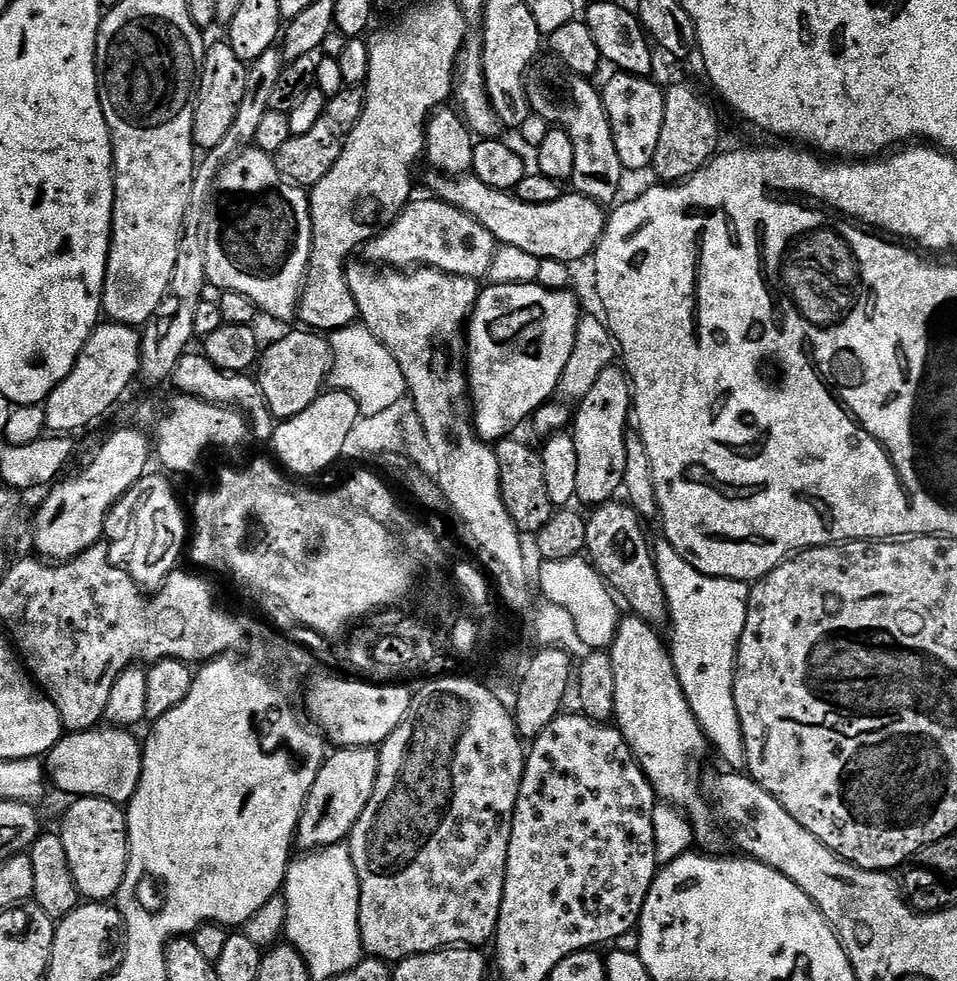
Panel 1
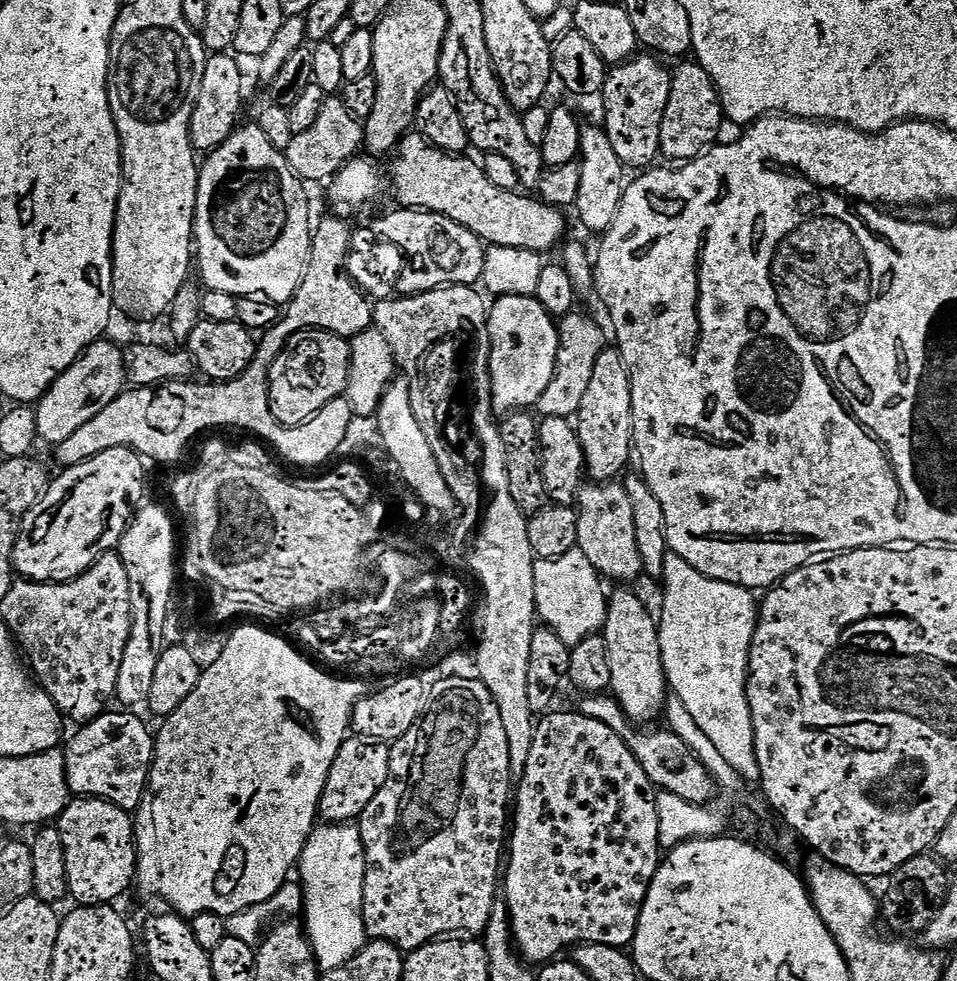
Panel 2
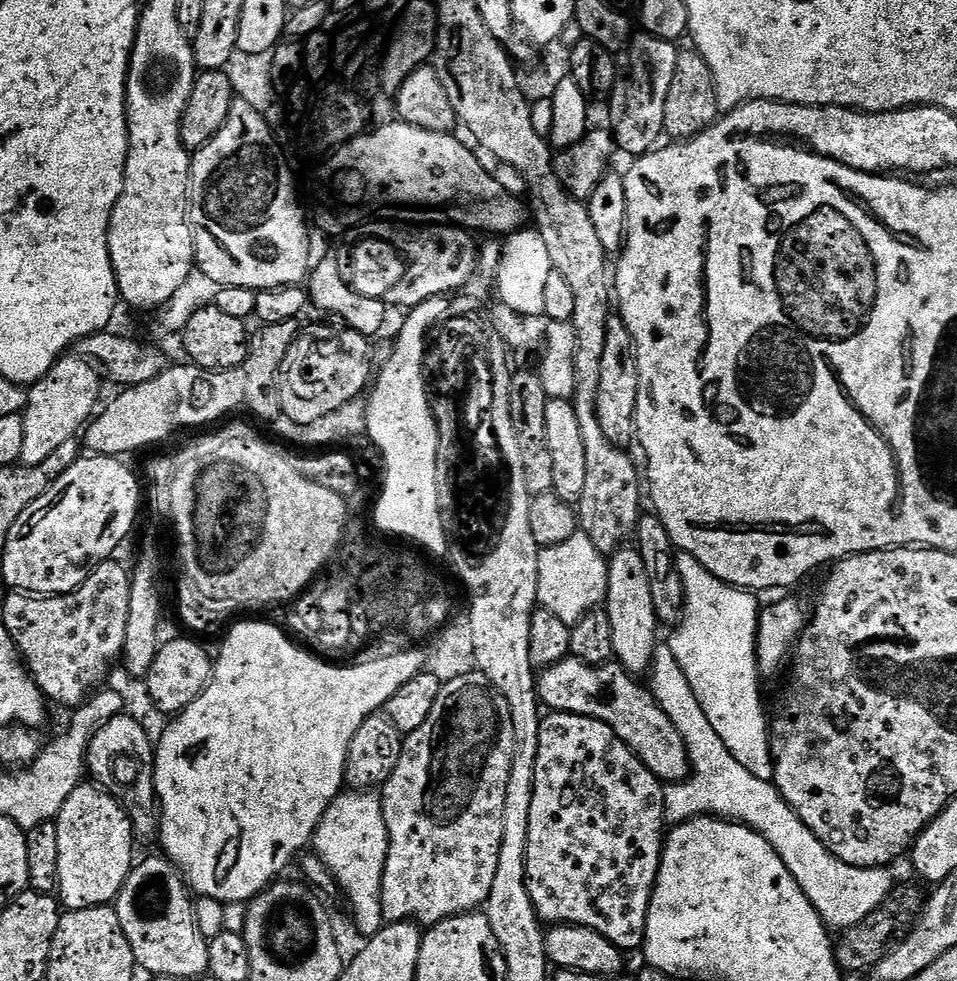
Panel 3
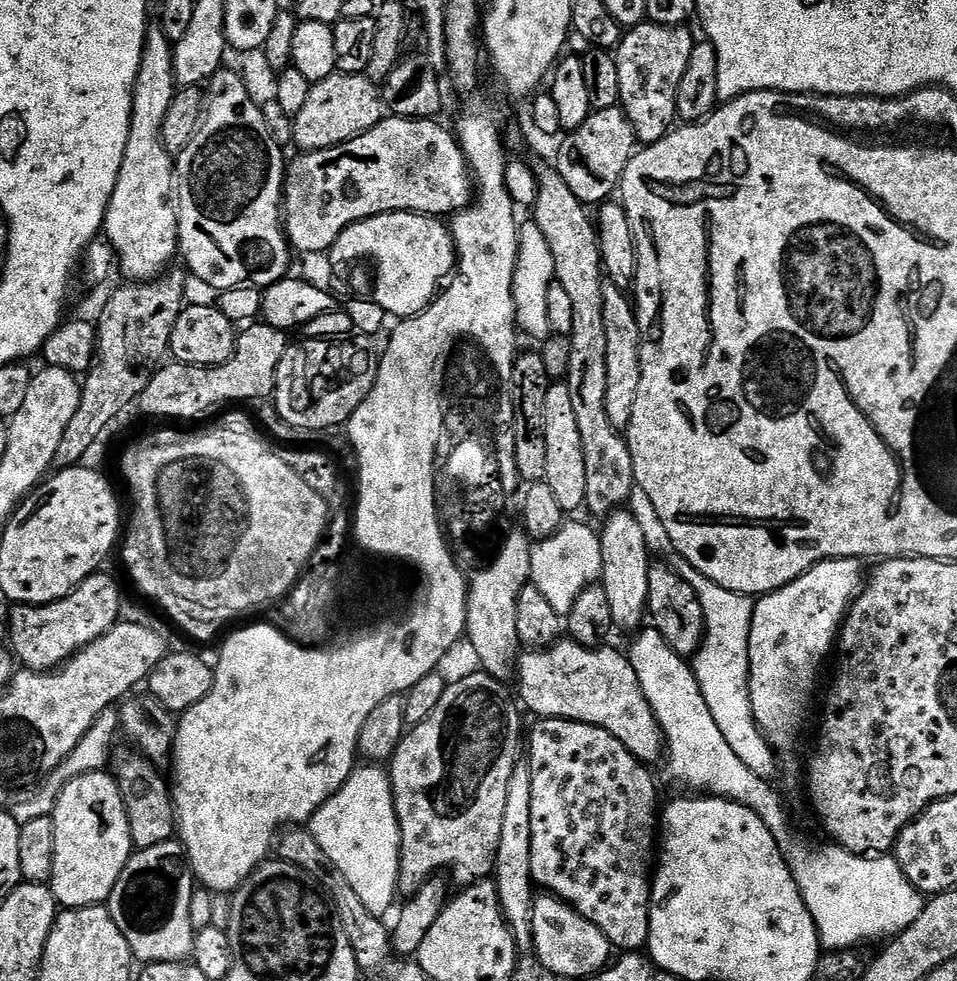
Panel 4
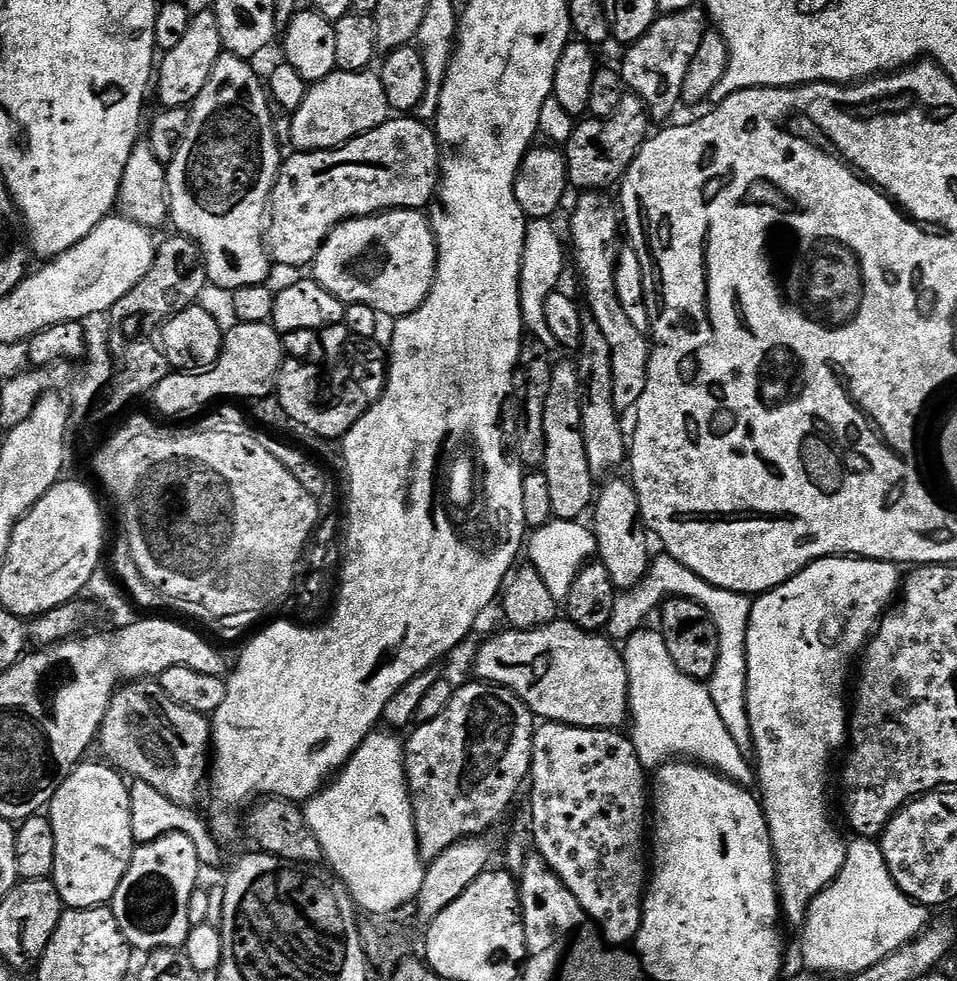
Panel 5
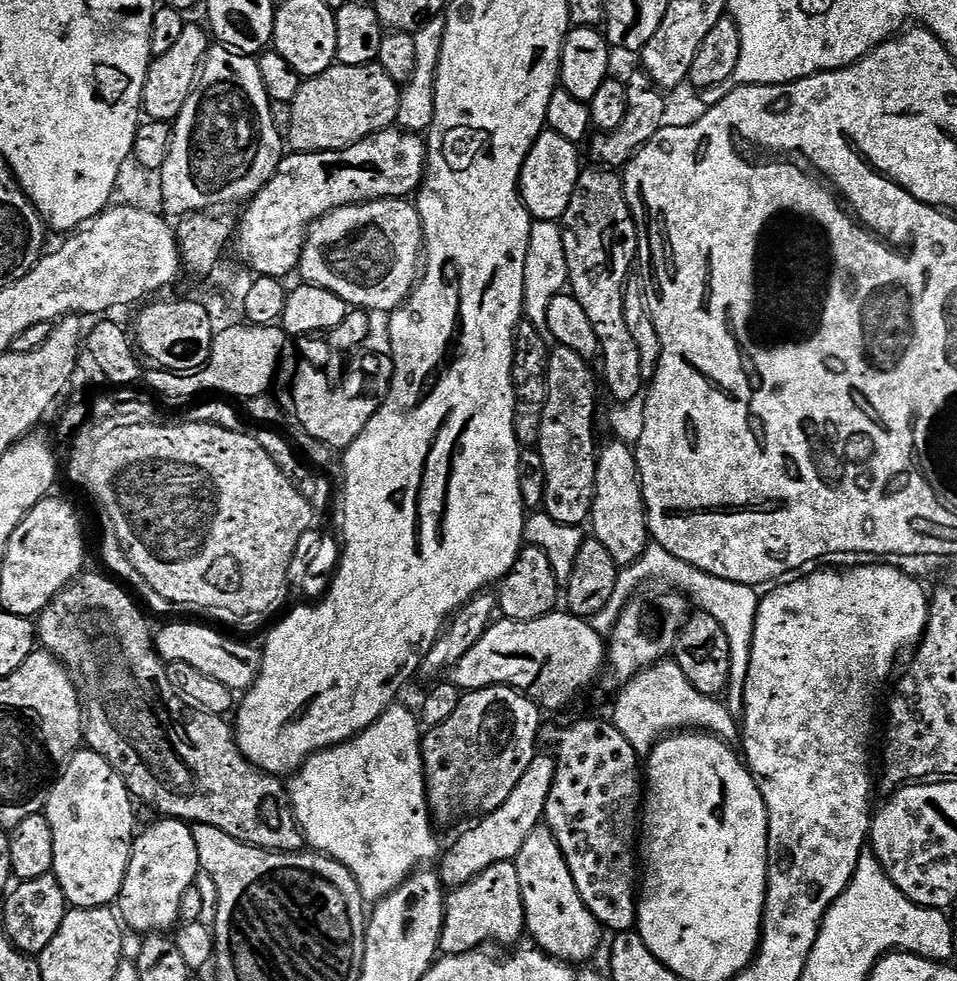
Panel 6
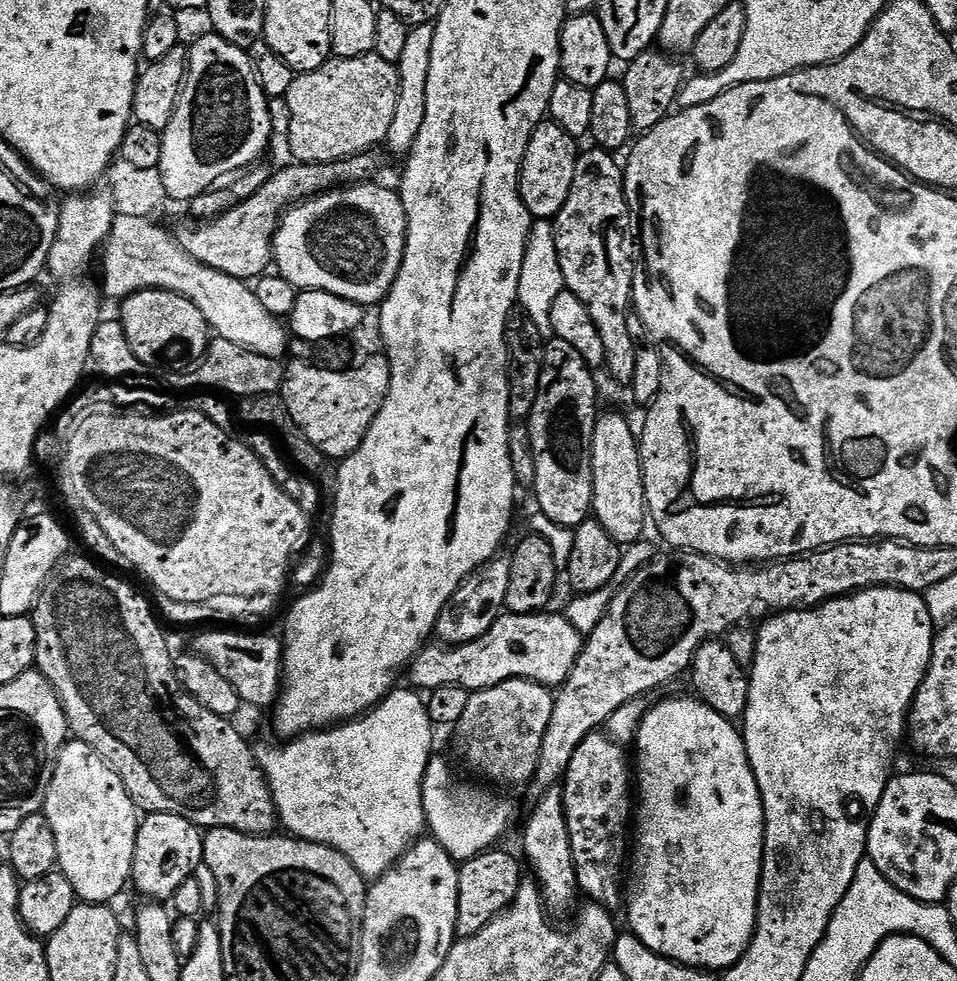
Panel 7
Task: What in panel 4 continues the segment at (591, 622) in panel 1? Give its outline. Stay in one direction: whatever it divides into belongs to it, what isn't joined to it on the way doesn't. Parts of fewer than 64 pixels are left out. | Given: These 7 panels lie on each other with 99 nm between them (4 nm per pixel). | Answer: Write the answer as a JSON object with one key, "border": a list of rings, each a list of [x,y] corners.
{"border":[[[564,522],[552,536],[533,543],[530,554],[530,574],[532,575],[531,587],[537,588],[550,601],[550,606],[558,610],[561,618],[567,618],[574,602],[578,602],[578,594],[582,594],[582,590],[597,583],[602,577],[602,546],[599,531],[595,527],[592,529],[588,524]]]}

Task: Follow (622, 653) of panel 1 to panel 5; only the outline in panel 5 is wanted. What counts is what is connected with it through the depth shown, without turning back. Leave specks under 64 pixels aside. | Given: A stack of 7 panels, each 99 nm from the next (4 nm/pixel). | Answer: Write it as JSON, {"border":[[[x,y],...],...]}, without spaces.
{"border":[[[612,478],[603,485],[604,488],[599,489],[598,495],[594,500],[594,511],[591,513],[591,523],[594,525],[596,534],[596,550],[598,553],[599,563],[606,566],[606,570],[610,570],[610,578],[616,584],[617,589],[627,590],[636,587],[645,576],[648,575],[650,567],[650,555],[648,556],[648,540],[649,533],[644,526],[644,520],[640,516],[640,503],[638,502],[638,494],[635,488],[627,479],[616,480],[620,478]]]}

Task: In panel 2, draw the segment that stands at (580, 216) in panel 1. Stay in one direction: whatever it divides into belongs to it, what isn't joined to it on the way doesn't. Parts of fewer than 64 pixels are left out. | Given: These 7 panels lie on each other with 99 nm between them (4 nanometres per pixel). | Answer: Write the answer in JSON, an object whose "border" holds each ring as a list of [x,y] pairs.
{"border":[[[419,134],[405,136],[394,153],[396,161],[392,164],[392,188],[400,199],[399,203],[405,208],[418,208],[425,212],[446,214],[446,218],[466,226],[466,230],[470,230],[488,246],[514,246],[547,254],[556,243],[559,245],[565,239],[565,213],[561,209],[553,208],[551,204],[546,204],[539,198],[531,200],[528,197],[531,195],[523,191],[507,192],[494,186],[494,182],[486,178],[483,167],[477,161],[475,164],[474,161],[467,160],[468,158],[464,154],[446,154],[442,149],[434,148],[425,136]]]}

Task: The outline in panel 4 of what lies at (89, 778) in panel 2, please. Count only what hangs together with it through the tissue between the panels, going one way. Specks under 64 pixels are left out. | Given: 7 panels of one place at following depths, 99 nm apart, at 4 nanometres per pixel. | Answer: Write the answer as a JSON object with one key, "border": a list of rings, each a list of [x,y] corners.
{"border":[[[131,746],[117,747],[110,761],[111,775],[116,777],[116,785],[120,787],[120,793],[124,799],[126,806],[126,814],[130,822],[130,834],[132,835],[132,843],[137,849],[149,848],[150,846],[158,846],[162,842],[173,839],[174,833],[177,831],[176,814],[172,807],[172,798],[170,795],[170,784],[167,779],[160,777],[161,769],[152,761],[145,759],[135,748]]]}

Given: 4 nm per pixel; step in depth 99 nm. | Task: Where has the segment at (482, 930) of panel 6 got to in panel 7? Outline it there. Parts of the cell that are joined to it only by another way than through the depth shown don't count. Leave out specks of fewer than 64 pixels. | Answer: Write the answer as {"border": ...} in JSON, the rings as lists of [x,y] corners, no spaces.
{"border":[[[496,851],[482,852],[473,860],[465,860],[459,865],[457,937],[463,938],[478,934],[478,930],[485,928],[504,909],[509,908],[512,905],[512,899],[518,894],[522,883],[521,861],[519,859],[516,861],[508,852]]]}

